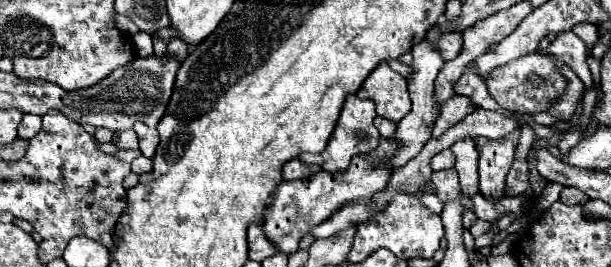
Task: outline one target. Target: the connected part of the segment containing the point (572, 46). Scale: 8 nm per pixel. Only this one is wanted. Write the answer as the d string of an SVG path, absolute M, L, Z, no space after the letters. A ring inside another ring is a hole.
M571 31L561 33L555 41L551 41L545 49L541 49L545 55L553 55L555 59L563 61L565 65L569 65L573 69L573 73L583 81L585 89L591 89L595 85L591 71L587 67L587 59L585 59L585 43L575 37Z

